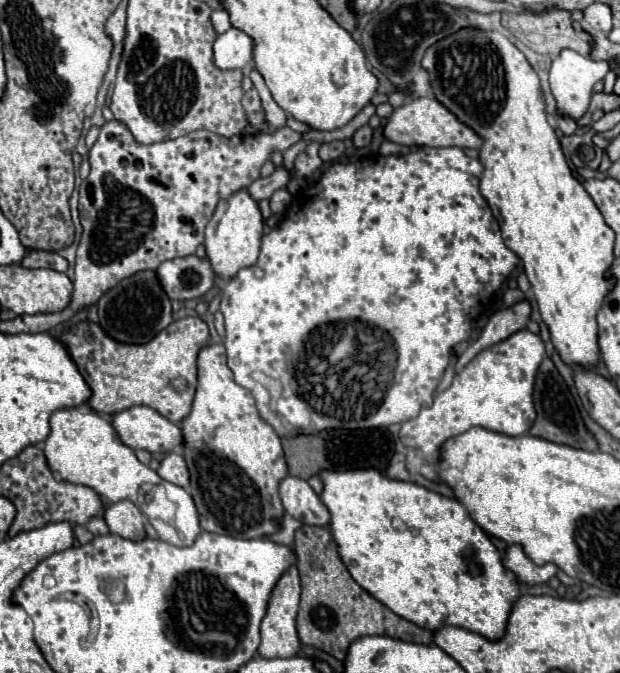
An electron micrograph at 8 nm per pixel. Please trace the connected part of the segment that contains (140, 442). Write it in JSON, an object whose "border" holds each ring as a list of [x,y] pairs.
{"border":[[[144,405],[116,413],[112,425],[120,439],[134,451],[146,449],[150,453],[168,453],[184,443],[182,429],[176,423],[162,417],[156,409]]]}

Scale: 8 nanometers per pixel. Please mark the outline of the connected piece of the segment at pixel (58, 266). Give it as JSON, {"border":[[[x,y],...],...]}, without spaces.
{"border":[[[26,251],[26,257],[24,257],[22,265],[30,267],[30,269],[48,267],[48,269],[62,271],[62,273],[68,269],[68,261],[54,251]]]}

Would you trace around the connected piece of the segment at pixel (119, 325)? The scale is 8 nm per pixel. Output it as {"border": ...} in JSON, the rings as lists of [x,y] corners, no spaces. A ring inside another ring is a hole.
{"border":[[[140,271],[132,277],[122,279],[116,287],[108,289],[96,303],[98,323],[118,343],[142,345],[154,339],[162,329],[172,323],[172,305],[164,293],[156,271]]]}

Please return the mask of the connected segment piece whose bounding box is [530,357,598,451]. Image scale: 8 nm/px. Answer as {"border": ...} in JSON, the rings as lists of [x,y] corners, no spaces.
{"border":[[[544,357],[544,361],[542,361],[542,365],[538,369],[538,375],[536,375],[534,405],[536,405],[538,417],[536,417],[536,423],[530,429],[532,435],[554,441],[554,443],[570,445],[570,447],[576,447],[576,449],[584,449],[584,451],[596,451],[598,449],[598,441],[594,439],[592,433],[588,433],[572,393],[568,391],[564,379],[560,377],[560,373],[556,371],[554,363],[548,357]]]}

